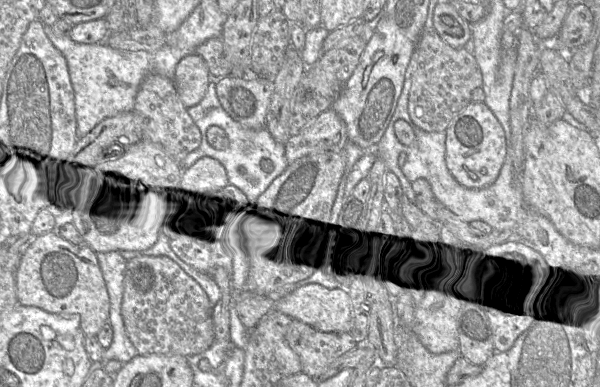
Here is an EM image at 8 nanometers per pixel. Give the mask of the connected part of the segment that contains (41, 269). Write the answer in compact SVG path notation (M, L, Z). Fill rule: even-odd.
M59 232L35 236L22 255L16 271L16 292L19 303L33 306L62 316L76 315L86 336L97 336L102 326L109 321L110 300L98 258L87 244L77 245L63 238Z

